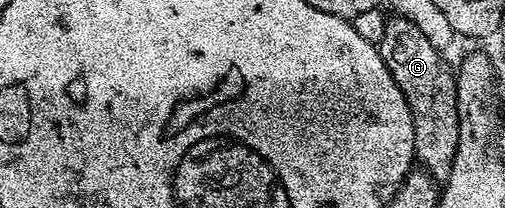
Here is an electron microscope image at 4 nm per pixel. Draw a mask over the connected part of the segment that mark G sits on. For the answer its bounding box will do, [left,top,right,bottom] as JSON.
[376,16,460,184]

